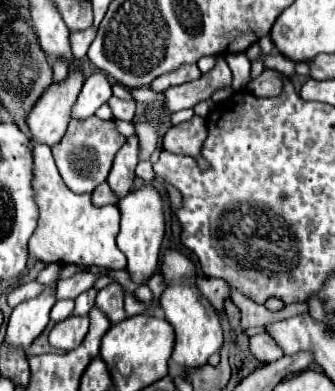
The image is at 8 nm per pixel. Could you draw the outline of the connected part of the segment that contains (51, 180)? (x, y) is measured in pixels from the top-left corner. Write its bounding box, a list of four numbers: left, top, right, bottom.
[29,143,127,269]

